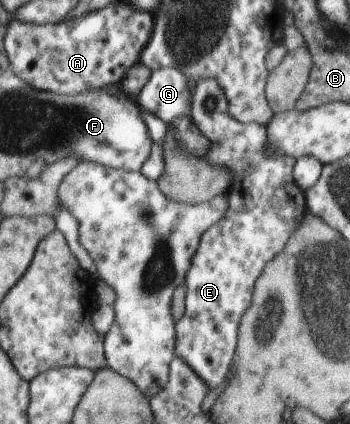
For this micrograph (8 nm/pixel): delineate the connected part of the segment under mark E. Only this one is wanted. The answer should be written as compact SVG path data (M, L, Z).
M212 77L198 80L191 95L191 122L200 135L202 148L206 149L204 163L213 166L226 166L233 171L233 183L226 193L229 207L224 218L212 226L199 243L198 253L191 263L191 270L184 279L186 286L186 313L176 323L176 356L187 361L190 367L211 389L220 383L234 359L236 333L242 325L240 317L250 306L252 289L258 282L263 268L276 254L284 249L293 231L298 227L306 210L306 193L295 183L294 168L296 159L269 152L267 125L244 125L232 119L227 111L227 97L223 87Z

